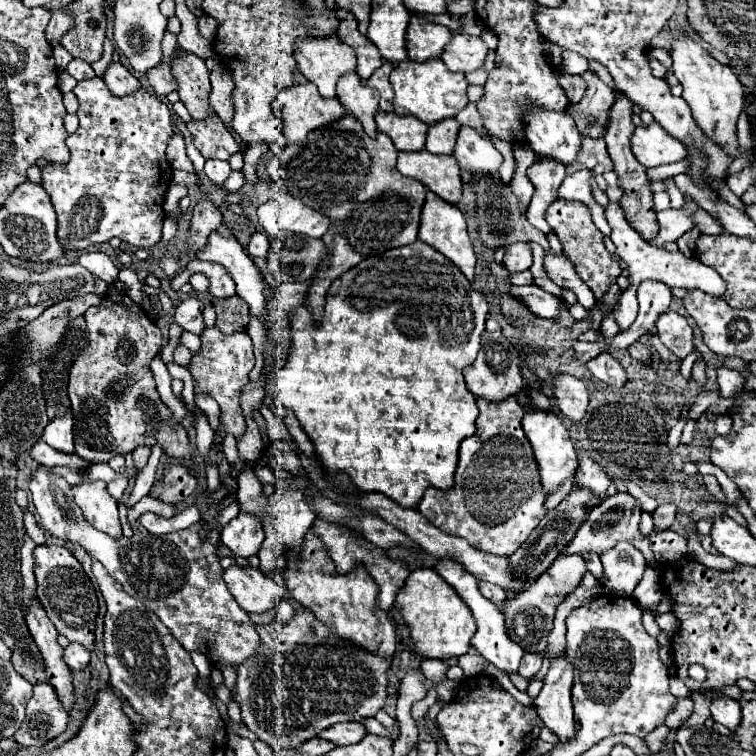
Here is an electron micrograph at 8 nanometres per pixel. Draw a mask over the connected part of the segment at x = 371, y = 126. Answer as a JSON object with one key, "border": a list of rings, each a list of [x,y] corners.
{"border":[[[347,73],[337,83],[337,97],[347,109],[349,115],[361,121],[365,133],[369,137],[377,135],[377,125],[373,121],[377,109],[379,109],[379,93],[375,89],[361,83],[357,73]]]}

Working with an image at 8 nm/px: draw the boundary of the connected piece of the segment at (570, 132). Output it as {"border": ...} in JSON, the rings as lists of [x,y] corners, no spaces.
{"border":[[[531,109],[525,113],[527,139],[531,147],[543,157],[555,157],[555,161],[569,167],[575,163],[581,145],[581,133],[575,129],[569,113],[555,113],[543,109]]]}

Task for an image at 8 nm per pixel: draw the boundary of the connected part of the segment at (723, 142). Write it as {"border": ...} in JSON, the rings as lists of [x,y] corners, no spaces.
{"border":[[[681,33],[673,39],[671,59],[673,59],[673,73],[679,79],[679,83],[683,85],[681,97],[691,105],[697,125],[715,143],[719,143],[727,153],[737,157],[739,155],[739,143],[737,143],[737,135],[735,135],[735,123],[743,111],[745,87],[739,83],[735,71],[729,65],[723,65],[715,57],[711,57],[687,33]]]}

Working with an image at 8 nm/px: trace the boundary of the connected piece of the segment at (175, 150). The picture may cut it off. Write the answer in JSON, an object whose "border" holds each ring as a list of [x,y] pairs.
{"border":[[[175,133],[169,143],[167,143],[167,161],[171,163],[173,169],[181,169],[181,171],[191,171],[193,173],[193,163],[189,161],[187,153],[185,153],[185,139],[183,135]]]}

